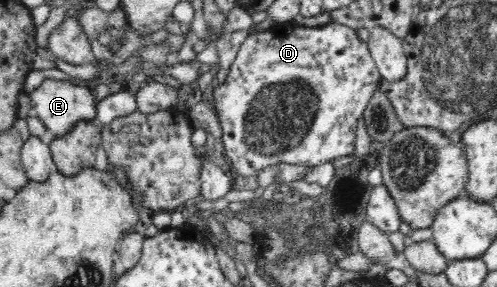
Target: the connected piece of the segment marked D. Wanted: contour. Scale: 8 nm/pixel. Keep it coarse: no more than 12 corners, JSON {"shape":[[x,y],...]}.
{"shape":[[275,23],[213,90],[232,176],[355,151],[357,30]]}

